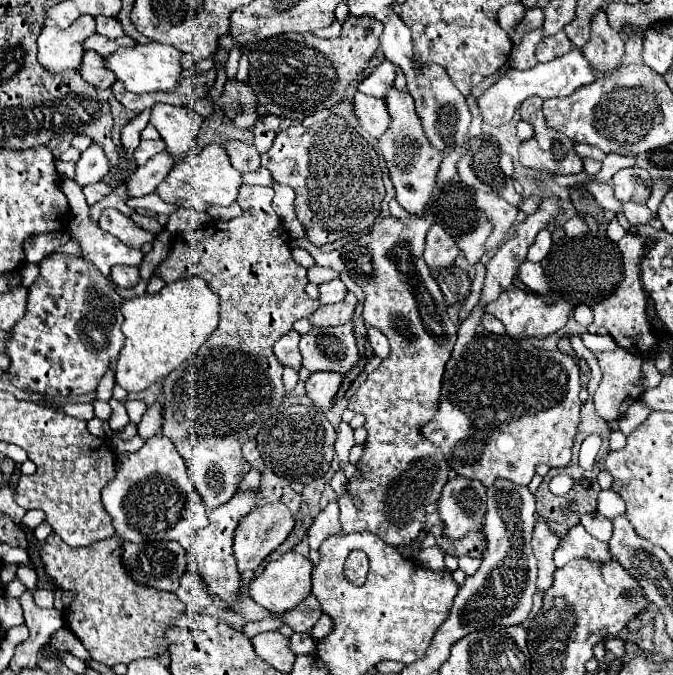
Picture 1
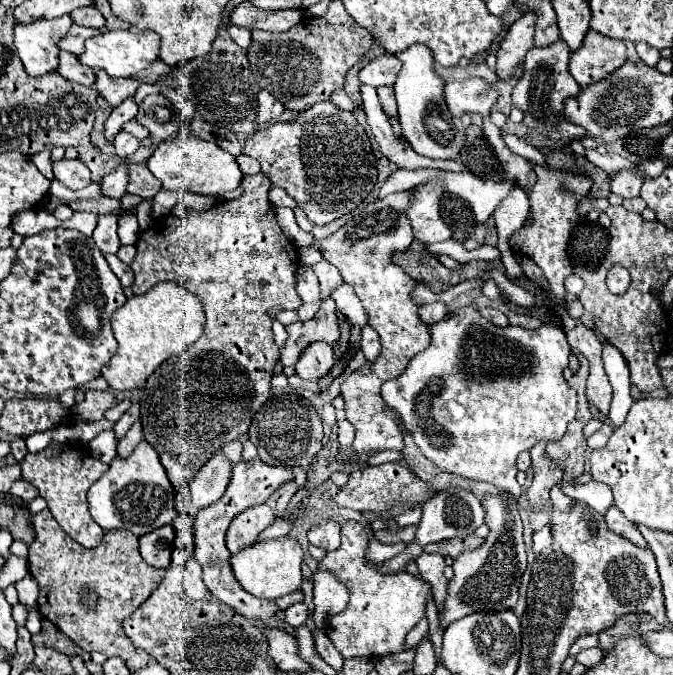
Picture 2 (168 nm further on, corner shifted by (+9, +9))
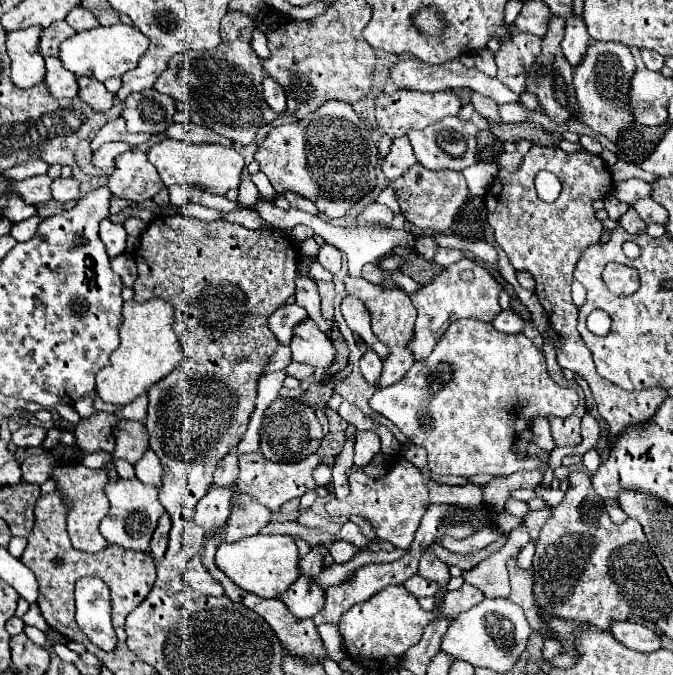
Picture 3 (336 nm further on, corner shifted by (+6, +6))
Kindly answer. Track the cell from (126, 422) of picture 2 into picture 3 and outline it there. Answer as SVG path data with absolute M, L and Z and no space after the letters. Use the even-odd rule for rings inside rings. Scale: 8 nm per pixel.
M147 451L143 455L143 459L135 465L135 473L137 473L137 479L147 485L161 487L163 483L163 467L159 463L159 457L153 451Z

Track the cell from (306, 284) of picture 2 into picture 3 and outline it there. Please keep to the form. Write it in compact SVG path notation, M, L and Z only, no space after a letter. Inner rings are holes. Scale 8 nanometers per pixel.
M297 277L295 279L295 297L297 297L297 305L301 305L309 317L321 327L323 333L331 333L333 329L333 321L331 319L323 319L321 309L319 309L319 291L315 287L315 281L311 277Z

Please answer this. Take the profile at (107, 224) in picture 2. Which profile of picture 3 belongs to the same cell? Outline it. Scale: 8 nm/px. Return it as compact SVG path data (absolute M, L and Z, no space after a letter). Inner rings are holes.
M103 219L101 227L99 227L99 237L105 243L109 257L117 257L117 255L121 255L125 251L127 233L125 233L123 225L115 225L109 219Z

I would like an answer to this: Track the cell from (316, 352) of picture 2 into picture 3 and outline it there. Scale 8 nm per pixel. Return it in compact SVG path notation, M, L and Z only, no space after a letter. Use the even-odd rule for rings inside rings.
M309 317L303 319L299 327L295 327L289 347L293 351L293 361L307 363L317 369L327 369L335 357L329 337Z

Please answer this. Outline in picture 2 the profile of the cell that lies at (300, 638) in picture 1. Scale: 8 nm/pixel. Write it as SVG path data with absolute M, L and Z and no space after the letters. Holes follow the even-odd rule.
M298 602L298 604L292 604L286 612L286 622L294 628L298 628L300 624L304 624L304 620L308 618L308 608L304 602Z

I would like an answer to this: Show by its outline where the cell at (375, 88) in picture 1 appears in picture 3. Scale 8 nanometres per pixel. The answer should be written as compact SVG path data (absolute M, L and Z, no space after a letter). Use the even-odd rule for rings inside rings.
M411 57L411 59L405 59L405 61L397 61L391 67L391 77L393 77L393 81L399 89L445 91L445 89L455 89L455 87L467 87L471 91L477 91L477 93L493 99L495 103L517 103L519 101L519 95L513 93L507 85L499 83L499 79L481 73L477 67L465 67L459 59L447 61L447 63L441 63L441 65L431 65L431 63L423 63L419 59Z

